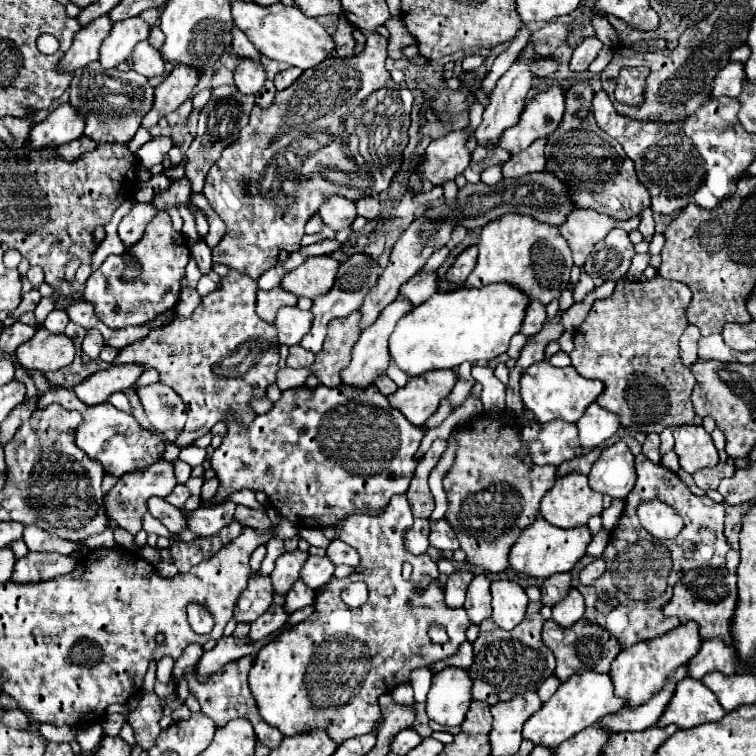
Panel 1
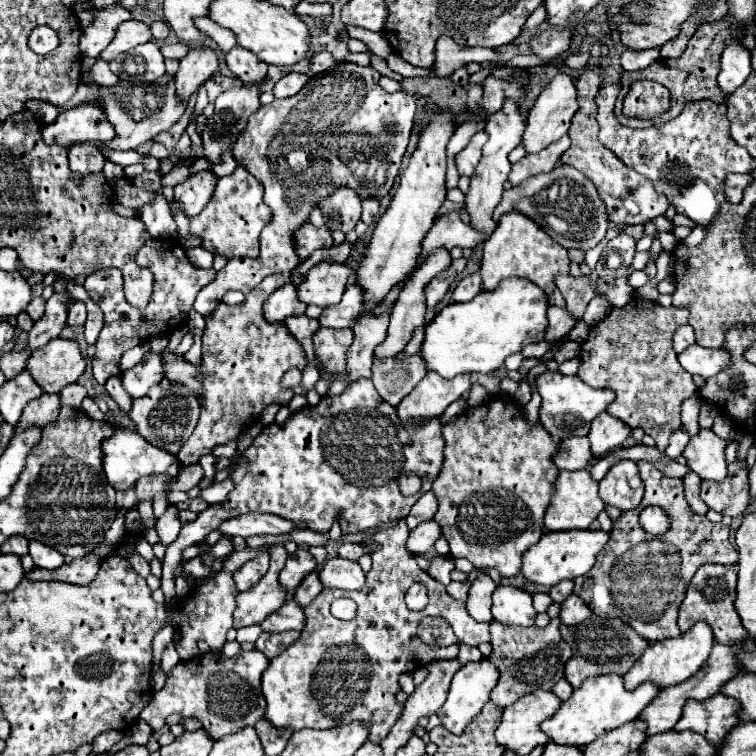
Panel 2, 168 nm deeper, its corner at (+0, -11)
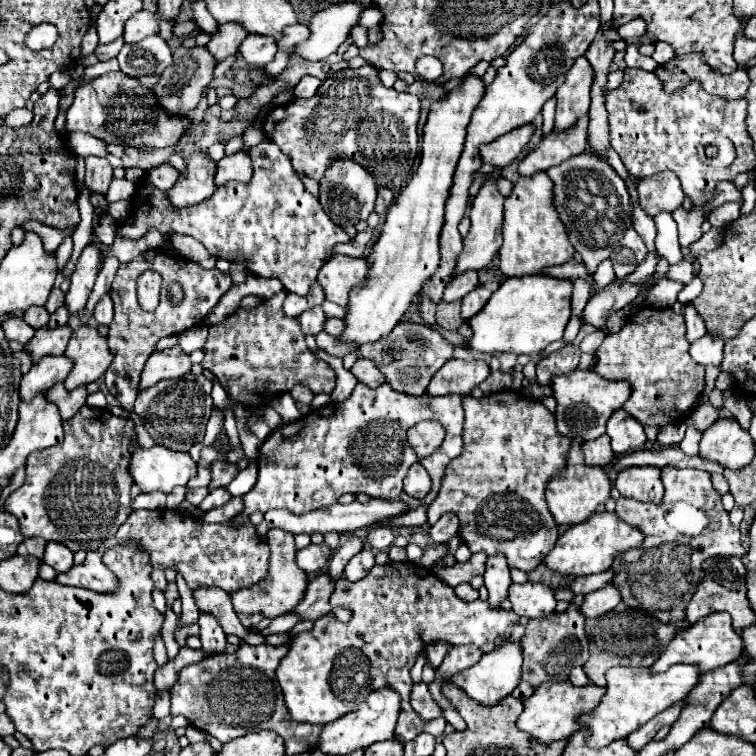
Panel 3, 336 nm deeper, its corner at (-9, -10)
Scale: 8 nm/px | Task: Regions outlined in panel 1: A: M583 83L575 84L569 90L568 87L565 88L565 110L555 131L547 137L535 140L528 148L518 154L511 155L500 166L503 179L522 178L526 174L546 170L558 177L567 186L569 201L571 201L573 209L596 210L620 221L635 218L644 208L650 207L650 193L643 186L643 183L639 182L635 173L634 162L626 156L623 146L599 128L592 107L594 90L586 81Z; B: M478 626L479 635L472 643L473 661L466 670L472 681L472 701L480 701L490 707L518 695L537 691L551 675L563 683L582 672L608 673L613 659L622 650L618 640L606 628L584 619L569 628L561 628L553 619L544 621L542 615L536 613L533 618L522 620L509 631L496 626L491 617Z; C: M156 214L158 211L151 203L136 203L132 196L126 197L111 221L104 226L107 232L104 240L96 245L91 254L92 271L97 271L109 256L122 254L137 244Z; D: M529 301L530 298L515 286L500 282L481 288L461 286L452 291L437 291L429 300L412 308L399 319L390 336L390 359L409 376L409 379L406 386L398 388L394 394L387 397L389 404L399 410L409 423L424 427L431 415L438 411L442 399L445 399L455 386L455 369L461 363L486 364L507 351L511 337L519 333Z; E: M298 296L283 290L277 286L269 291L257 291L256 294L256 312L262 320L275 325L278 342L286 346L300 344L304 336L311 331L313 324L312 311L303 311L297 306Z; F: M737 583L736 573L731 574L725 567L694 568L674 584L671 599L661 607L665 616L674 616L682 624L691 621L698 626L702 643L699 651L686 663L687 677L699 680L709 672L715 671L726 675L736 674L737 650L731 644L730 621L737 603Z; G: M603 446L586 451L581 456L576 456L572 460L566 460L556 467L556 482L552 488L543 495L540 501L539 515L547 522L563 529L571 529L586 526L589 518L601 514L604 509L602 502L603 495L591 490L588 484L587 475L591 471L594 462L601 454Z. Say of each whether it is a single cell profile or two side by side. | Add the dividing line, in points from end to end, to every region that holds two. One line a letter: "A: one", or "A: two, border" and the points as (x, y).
A: two, border (546, 137), (543, 149), (545, 169)
B: two, border (544, 621), (541, 629), (541, 640), (550, 650), (555, 661), (552, 675)
C: two, border (136, 203), (117, 225), (117, 235), (126, 248)
D: two, border (454, 370), (431, 370), (423, 375), (409, 377)
E: two, border (296, 305), (283, 306), (276, 313), (274, 323)
F: two, border (702, 641), (718, 637), (730, 643)
G: two, border (586, 475), (571, 472), (556, 479)

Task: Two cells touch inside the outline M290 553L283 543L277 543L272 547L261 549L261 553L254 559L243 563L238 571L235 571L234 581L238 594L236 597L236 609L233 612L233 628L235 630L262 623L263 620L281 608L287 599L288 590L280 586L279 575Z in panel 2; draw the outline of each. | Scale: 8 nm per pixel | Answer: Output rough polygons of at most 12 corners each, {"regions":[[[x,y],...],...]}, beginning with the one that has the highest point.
{"regions":[[[266,548],[267,573],[238,592],[235,630],[262,623],[281,608],[288,590],[279,575],[290,553]],[[267,549],[235,571],[238,592],[254,587],[267,573]]]}

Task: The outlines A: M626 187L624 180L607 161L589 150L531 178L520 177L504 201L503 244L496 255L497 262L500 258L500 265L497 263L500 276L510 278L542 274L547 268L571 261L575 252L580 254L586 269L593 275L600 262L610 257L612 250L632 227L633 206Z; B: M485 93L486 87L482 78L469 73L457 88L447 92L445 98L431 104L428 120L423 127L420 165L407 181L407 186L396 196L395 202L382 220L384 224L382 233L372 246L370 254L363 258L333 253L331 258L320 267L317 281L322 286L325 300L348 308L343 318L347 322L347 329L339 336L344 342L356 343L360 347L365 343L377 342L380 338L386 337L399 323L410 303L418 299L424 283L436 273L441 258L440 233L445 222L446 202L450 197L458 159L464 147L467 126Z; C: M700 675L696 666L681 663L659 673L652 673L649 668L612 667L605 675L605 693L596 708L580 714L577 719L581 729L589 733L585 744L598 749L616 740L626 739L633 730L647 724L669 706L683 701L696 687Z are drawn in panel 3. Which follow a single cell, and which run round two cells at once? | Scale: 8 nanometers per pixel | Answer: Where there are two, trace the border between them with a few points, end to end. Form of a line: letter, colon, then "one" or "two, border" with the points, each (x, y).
A: two, border (545, 171), (552, 182), (552, 205), (575, 251)
B: two, border (365, 258), (367, 274), (349, 290), (347, 305)
C: one

